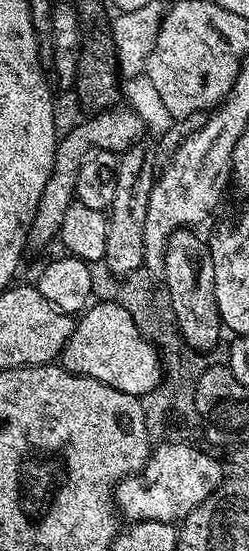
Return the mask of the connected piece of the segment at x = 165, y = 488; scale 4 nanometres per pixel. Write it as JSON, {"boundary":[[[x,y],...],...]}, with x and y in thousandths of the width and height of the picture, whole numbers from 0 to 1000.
{"boundary":[[[719,804],[651,806],[639,813],[631,808],[586,833],[586,844],[534,864],[506,864],[458,887],[458,913],[502,942],[510,936],[510,946],[727,947],[884,882],[900,862],[896,837],[763,804]]]}

